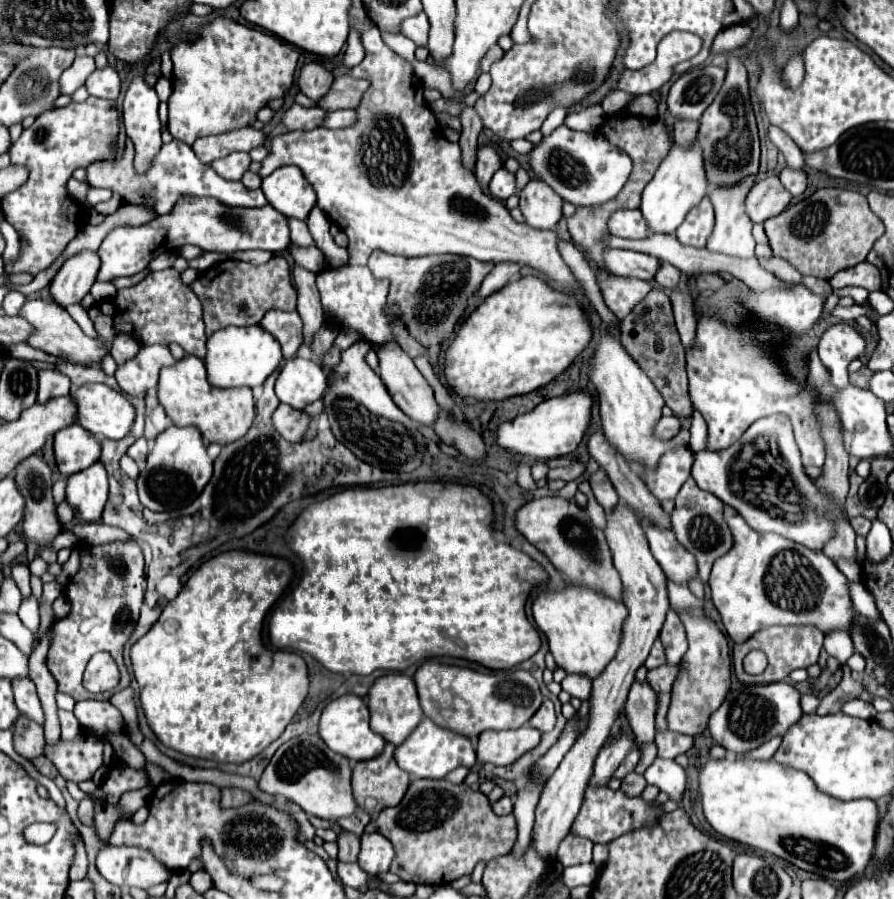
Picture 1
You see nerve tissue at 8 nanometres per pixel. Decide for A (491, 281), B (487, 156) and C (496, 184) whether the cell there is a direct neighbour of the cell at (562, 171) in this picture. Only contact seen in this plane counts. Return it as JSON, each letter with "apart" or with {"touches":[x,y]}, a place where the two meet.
{"A":"apart","B":"apart","C":"apart"}

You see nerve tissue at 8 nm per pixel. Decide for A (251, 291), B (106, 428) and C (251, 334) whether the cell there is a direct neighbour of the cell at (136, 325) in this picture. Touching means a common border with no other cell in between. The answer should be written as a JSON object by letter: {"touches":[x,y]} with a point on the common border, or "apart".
{"A":{"touches":[202,309]},"B":"apart","C":{"touches":[205,347]}}

